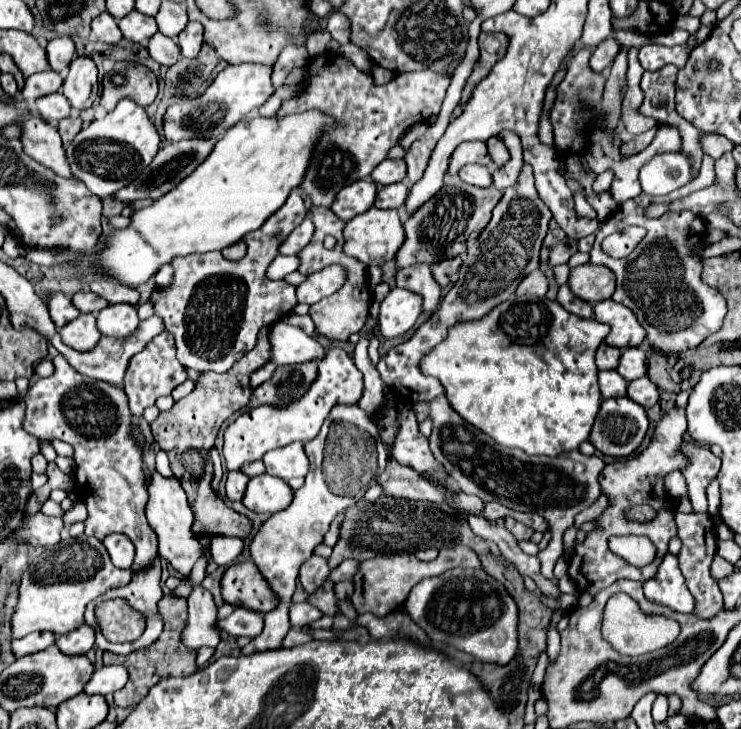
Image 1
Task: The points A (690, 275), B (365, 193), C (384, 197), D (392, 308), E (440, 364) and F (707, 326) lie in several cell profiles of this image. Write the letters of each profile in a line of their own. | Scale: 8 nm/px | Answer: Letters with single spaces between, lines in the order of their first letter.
A F
B
C
D
E

